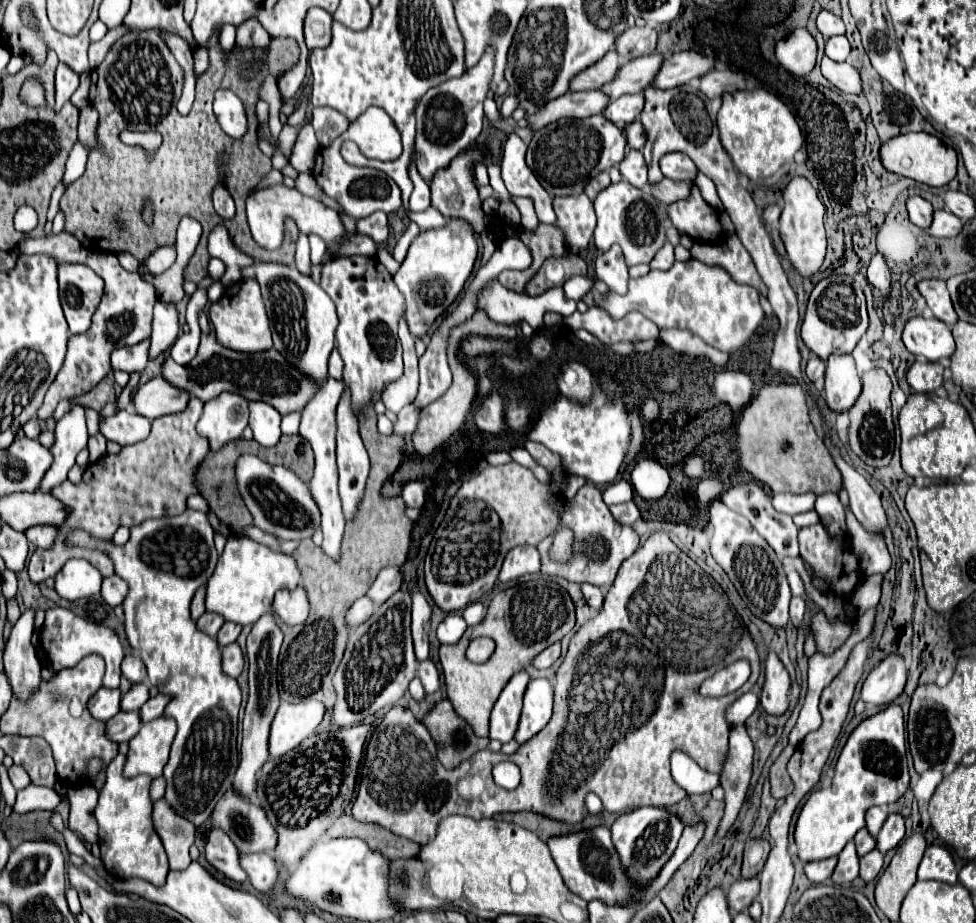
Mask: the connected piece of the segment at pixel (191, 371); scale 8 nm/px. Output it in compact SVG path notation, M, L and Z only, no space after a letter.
M213 330L201 338L199 352L187 366L179 366L171 358L167 358L163 364L163 378L175 384L177 388L189 392L191 396L199 398L201 402L209 402L217 398L221 392L235 392L249 402L263 400L271 404L275 410L279 410L281 414L301 412L307 406L307 402L319 392L319 388L315 388L315 384L311 384L311 380L307 380L307 376L303 376L299 368L287 364L287 360L279 356L275 348L255 354L235 352L221 346L215 340Z

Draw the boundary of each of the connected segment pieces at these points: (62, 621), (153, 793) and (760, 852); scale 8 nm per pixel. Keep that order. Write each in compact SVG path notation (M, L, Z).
M51 608L47 610L45 616L45 624L43 624L43 636L41 636L41 646L47 654L47 658L53 662L53 670L59 672L61 668L71 668L77 664L77 660L83 660L89 654L97 654L105 658L105 678L103 678L103 686L105 688L119 688L119 680L121 680L121 660L125 656L123 646L117 638L117 634L101 624L93 624L87 622L79 616L75 616L71 610L65 608Z
M163 776L156 778L152 781L150 788L150 798L154 803L163 798L166 789L166 780Z
M749 840L747 848L745 848L745 856L743 856L743 878L749 876L759 876L759 872L763 870L763 864L767 860L769 854L769 844L763 840Z

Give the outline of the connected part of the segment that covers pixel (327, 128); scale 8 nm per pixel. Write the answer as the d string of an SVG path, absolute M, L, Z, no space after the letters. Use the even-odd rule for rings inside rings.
M327 106L313 108L311 124L315 128L315 134L317 134L321 148L327 148L327 144L331 144L331 140L341 136L349 128L349 120L343 114L339 114L337 110L327 108Z

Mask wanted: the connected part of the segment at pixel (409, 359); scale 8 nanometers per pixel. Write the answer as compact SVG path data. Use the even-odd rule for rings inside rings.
M405 320L399 322L399 340L403 344L403 362L405 372L399 380L391 382L383 392L383 404L391 412L399 412L403 406L413 404L419 390L419 372L417 372L417 356L415 356L415 340L407 330Z

